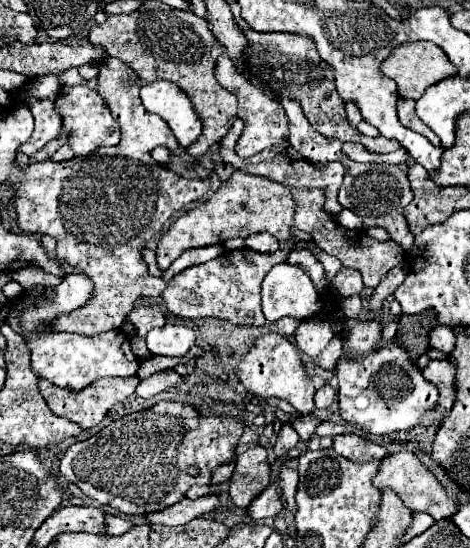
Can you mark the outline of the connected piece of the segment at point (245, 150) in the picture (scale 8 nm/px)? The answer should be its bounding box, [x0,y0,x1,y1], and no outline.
[215,53,289,159]

